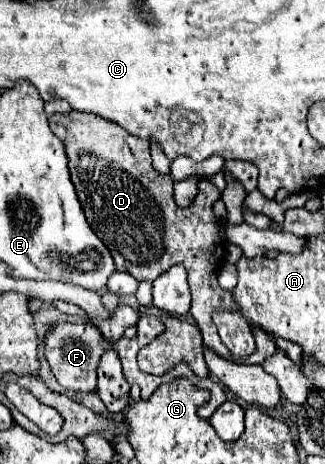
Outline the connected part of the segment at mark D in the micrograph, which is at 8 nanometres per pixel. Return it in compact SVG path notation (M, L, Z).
M83 111L55 113L49 117L49 125L65 145L71 181L77 189L77 197L83 205L87 221L111 251L117 271L131 273L139 281L153 281L159 273L173 267L175 263L185 265L193 297L191 315L201 329L203 347L211 349L227 361L249 365L261 365L267 357L271 357L277 351L275 337L263 329L253 329L257 343L253 355L245 359L231 357L227 347L221 343L211 319L213 311L217 309L235 309L231 293L223 291L217 283L217 267L223 255L223 251L217 251L223 241L219 241L219 219L213 215L213 203L221 197L217 187L209 179L201 179L191 205L179 207L173 199L171 175L159 175L151 167L147 139L137 139L121 125Z

